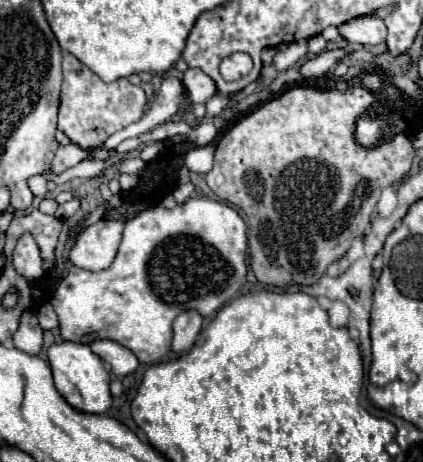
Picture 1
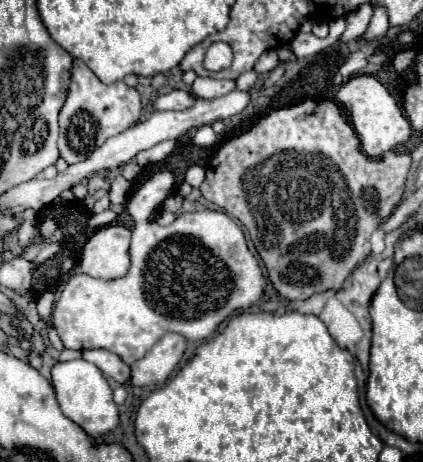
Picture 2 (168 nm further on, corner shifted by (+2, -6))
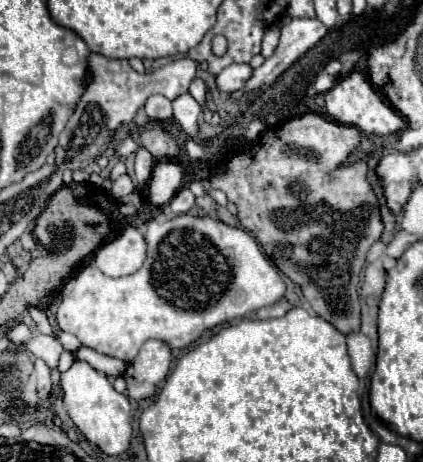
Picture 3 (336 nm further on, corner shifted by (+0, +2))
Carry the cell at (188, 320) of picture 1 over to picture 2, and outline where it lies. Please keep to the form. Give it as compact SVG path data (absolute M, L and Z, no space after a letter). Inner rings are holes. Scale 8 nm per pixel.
M166 334L144 358L132 364L132 384L140 388L162 386L178 366L184 350L186 340L180 334Z

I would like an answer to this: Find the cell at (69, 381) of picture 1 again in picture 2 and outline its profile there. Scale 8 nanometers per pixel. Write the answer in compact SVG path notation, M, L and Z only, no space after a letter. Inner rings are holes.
M82 358L70 362L58 362L52 368L52 386L62 414L70 418L74 424L78 424L84 432L88 432L90 438L100 438L102 434L108 434L118 428L120 414L118 406L112 400L112 388L108 386L106 378L94 364L88 364Z

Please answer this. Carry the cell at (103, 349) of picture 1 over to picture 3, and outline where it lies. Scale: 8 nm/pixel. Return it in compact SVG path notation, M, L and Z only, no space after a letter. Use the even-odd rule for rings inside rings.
M86 346L76 350L76 358L78 360L86 360L92 368L96 368L98 372L104 372L108 376L118 376L118 374L122 376L124 370L126 370L126 362L124 360L100 354L100 352L96 352L92 348L86 348Z

